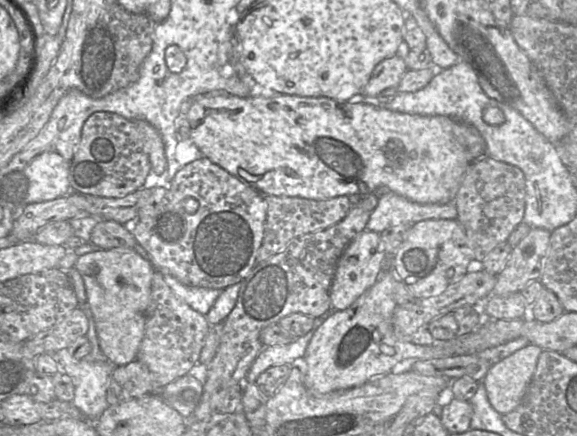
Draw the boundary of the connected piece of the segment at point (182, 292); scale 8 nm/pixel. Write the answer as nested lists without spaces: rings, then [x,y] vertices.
[[[170,274],[163,275],[172,292],[190,308],[206,316],[221,293],[219,289],[193,287],[182,284]]]

